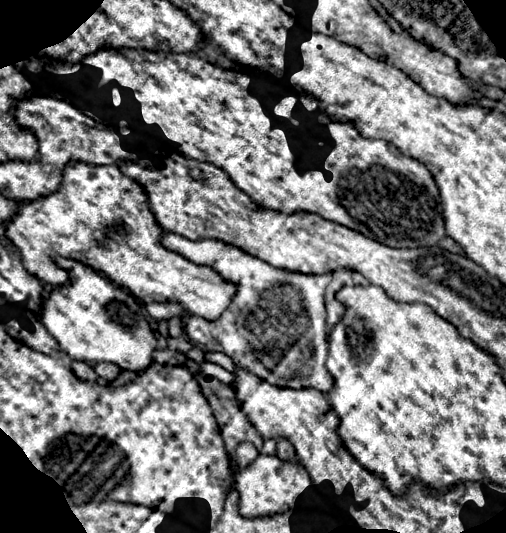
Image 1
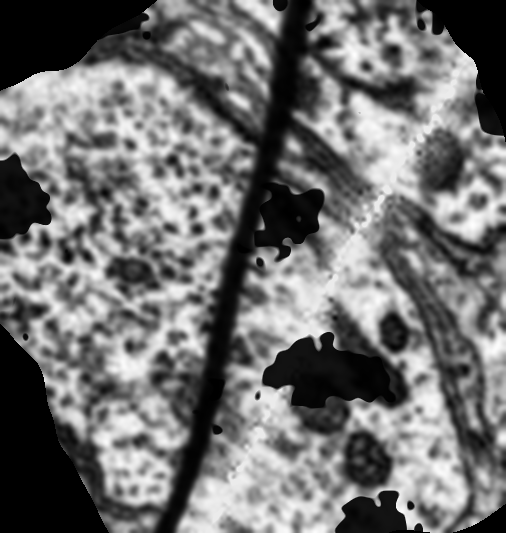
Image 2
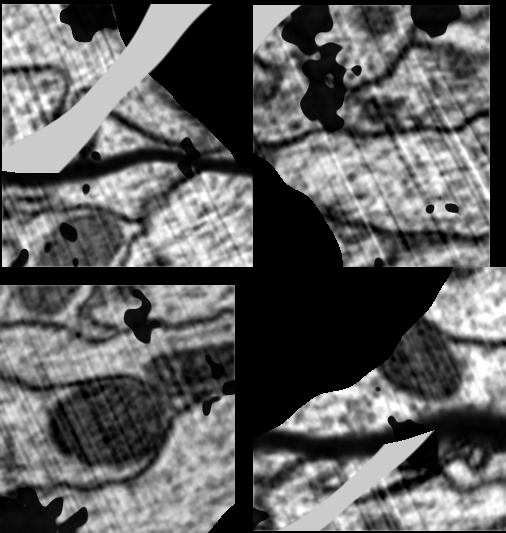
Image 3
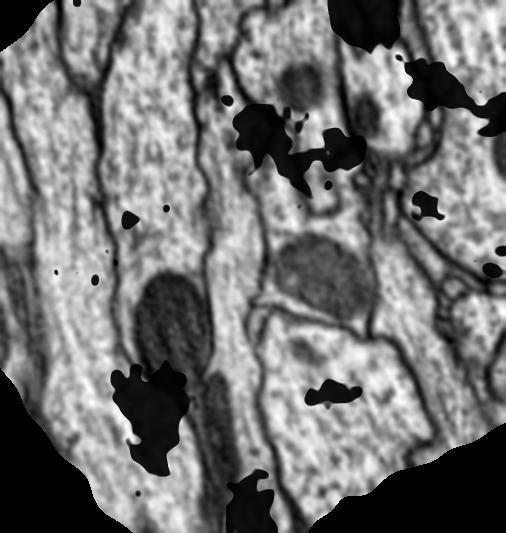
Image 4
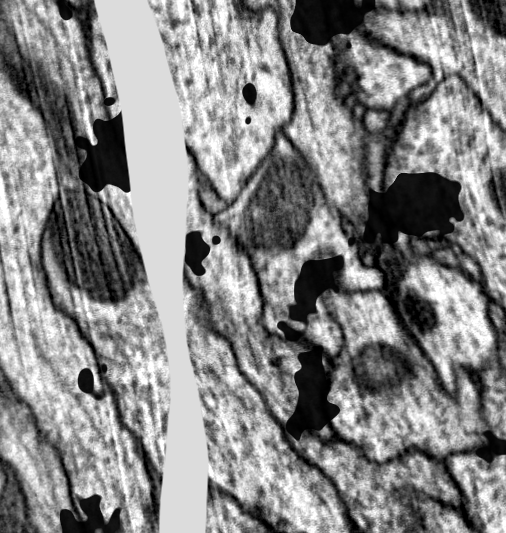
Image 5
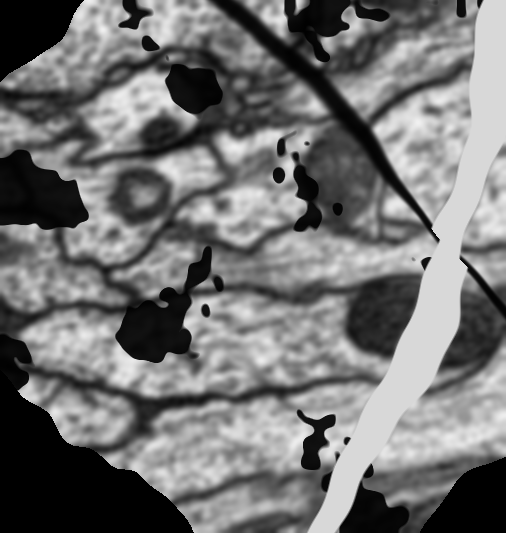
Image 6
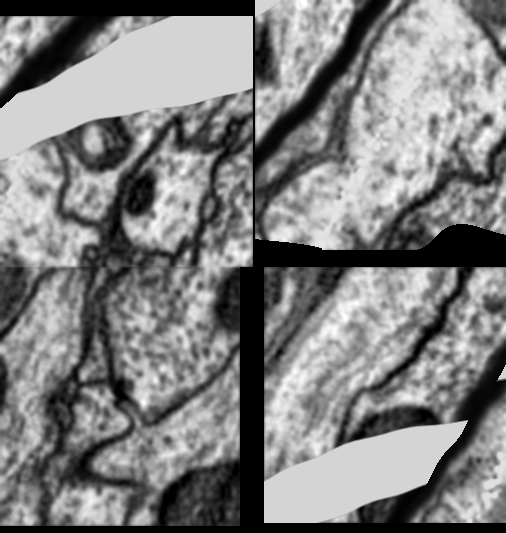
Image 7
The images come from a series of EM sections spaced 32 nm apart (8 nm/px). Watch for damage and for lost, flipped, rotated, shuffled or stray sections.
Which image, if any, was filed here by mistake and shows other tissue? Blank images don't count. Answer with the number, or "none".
2

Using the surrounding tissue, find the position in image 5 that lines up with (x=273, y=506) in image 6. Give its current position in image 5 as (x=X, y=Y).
(x=25, y=466)

